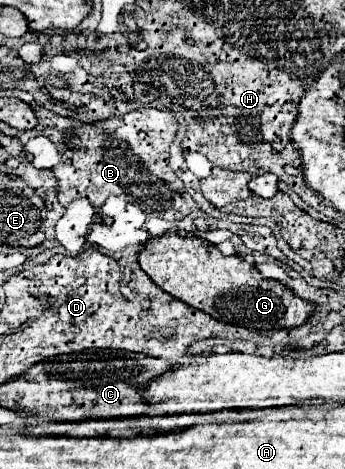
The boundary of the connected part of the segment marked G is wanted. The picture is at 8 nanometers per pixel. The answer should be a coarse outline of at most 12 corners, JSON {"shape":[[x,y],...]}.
{"shape":[[195,235],[149,237],[139,267],[175,299],[249,329],[315,305]]}

